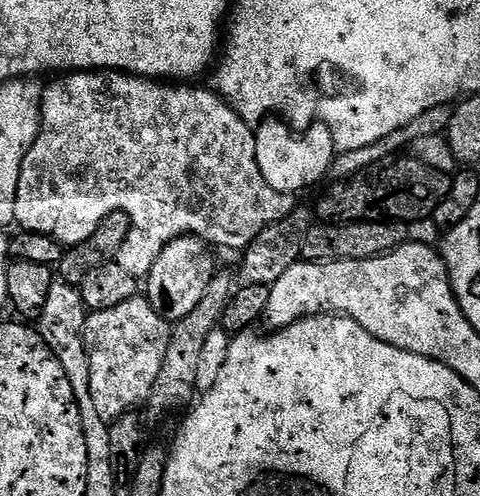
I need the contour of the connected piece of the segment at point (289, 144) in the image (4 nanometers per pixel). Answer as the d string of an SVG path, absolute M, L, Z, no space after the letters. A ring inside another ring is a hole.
M266 118L256 125L253 141L257 168L261 172L263 184L277 192L298 194L304 188L317 184L330 175L335 157L333 139L325 124L314 123L305 133L292 132L287 138L290 125L281 118Z

